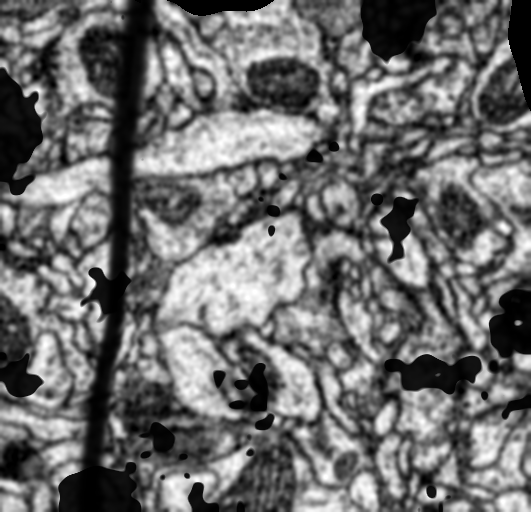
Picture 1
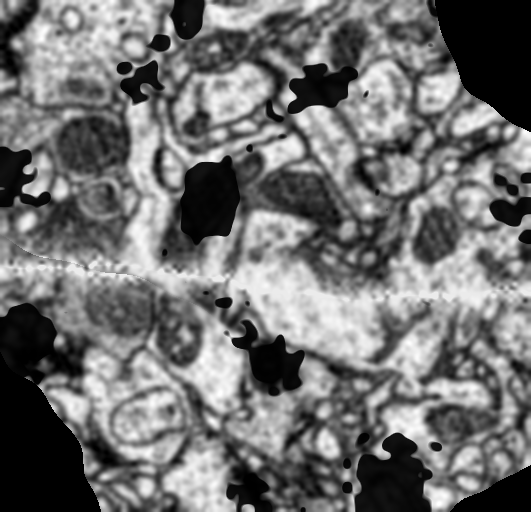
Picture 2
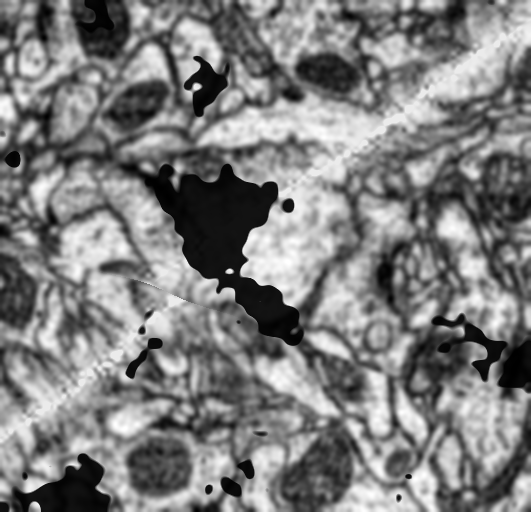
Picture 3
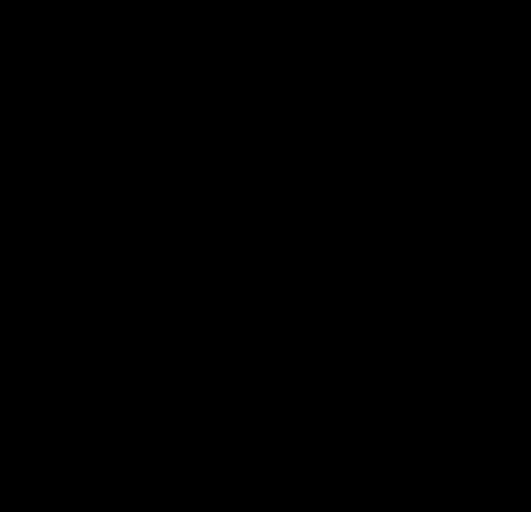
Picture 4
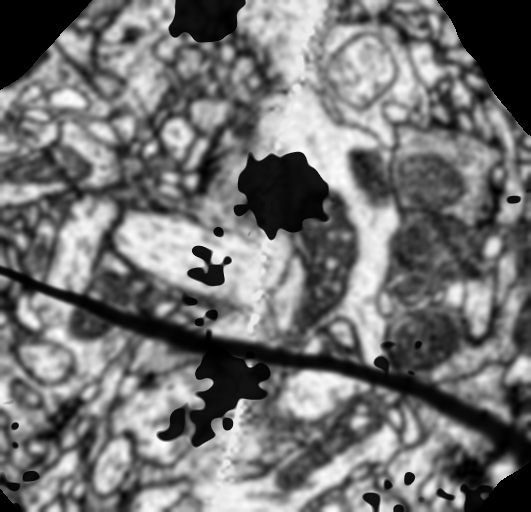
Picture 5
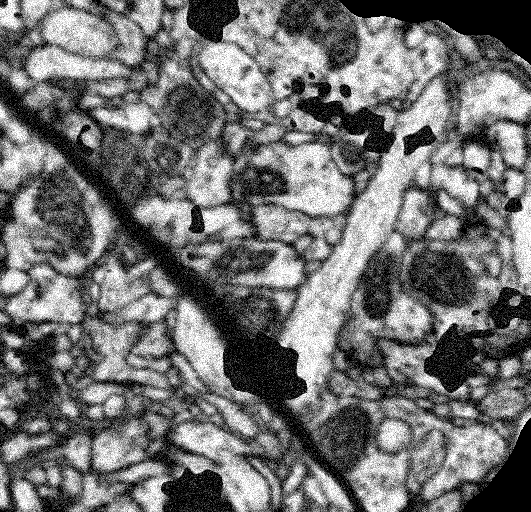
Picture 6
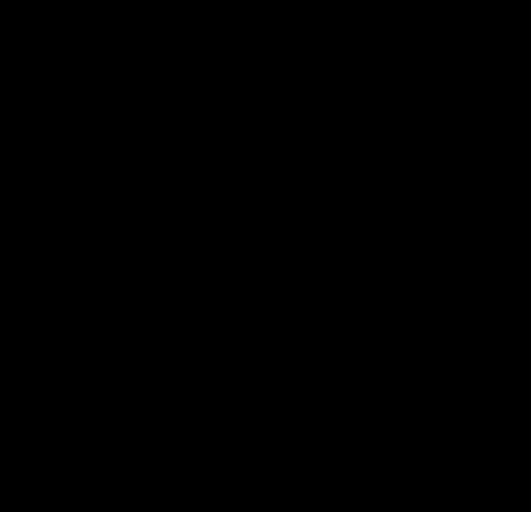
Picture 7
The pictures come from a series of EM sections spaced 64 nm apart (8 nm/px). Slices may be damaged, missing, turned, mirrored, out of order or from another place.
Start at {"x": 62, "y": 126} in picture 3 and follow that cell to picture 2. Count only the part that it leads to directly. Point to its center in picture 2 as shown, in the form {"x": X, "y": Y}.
{"x": 293, "y": 39}

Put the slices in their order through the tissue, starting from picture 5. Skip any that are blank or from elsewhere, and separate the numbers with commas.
5, 2, 6, 1, 3

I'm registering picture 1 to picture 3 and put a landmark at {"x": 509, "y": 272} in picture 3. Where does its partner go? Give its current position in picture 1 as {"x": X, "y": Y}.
{"x": 464, "y": 305}

